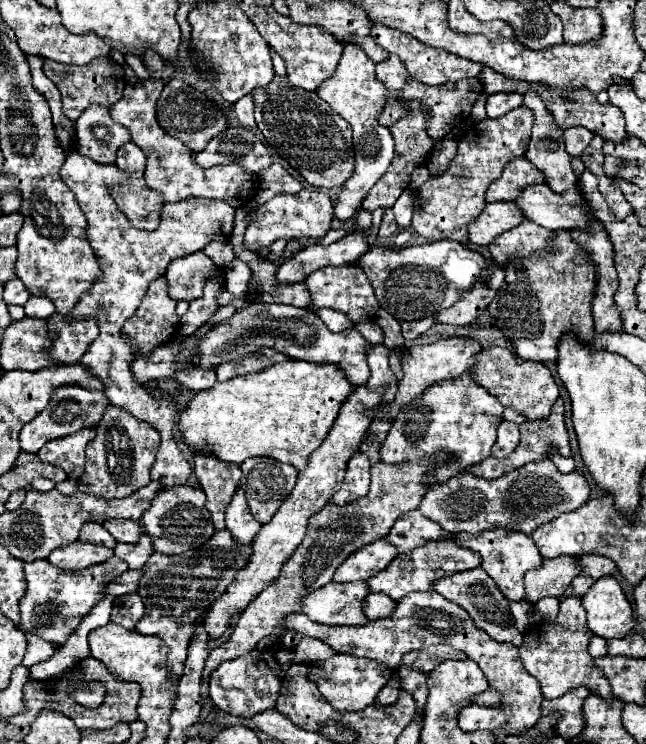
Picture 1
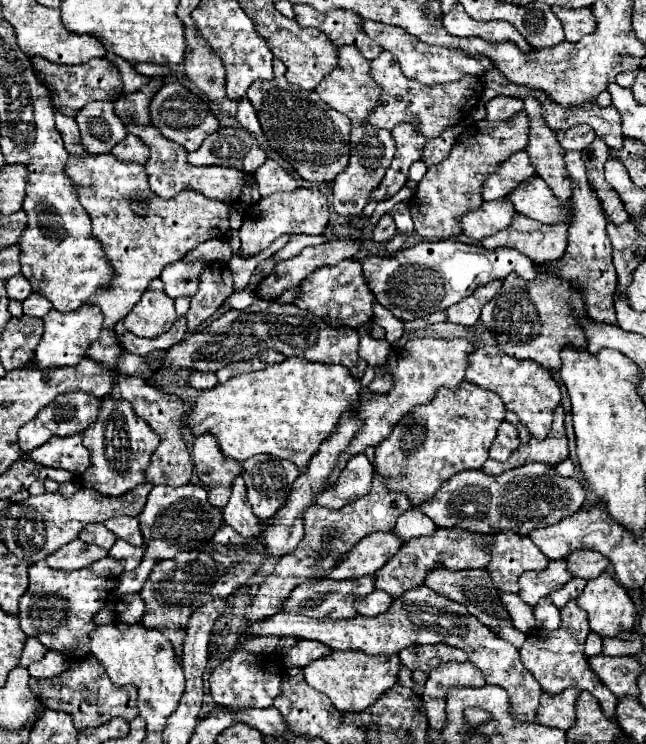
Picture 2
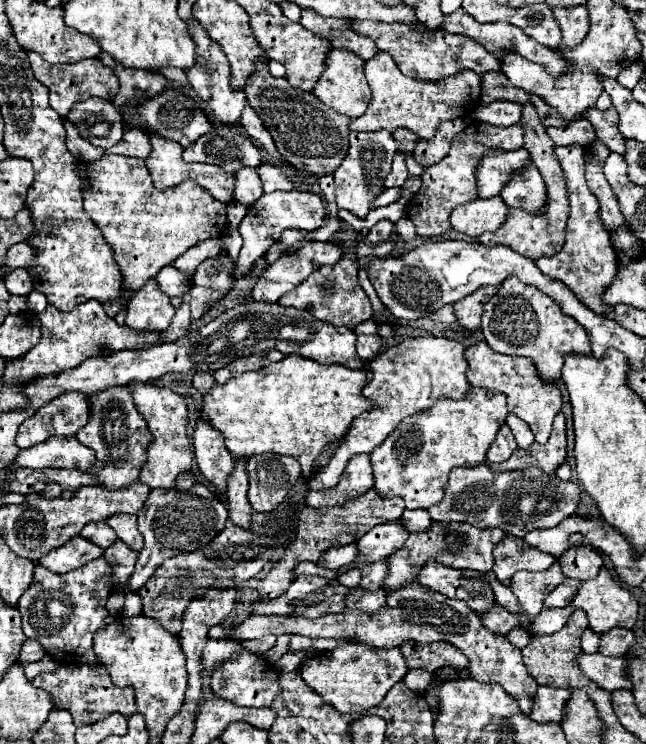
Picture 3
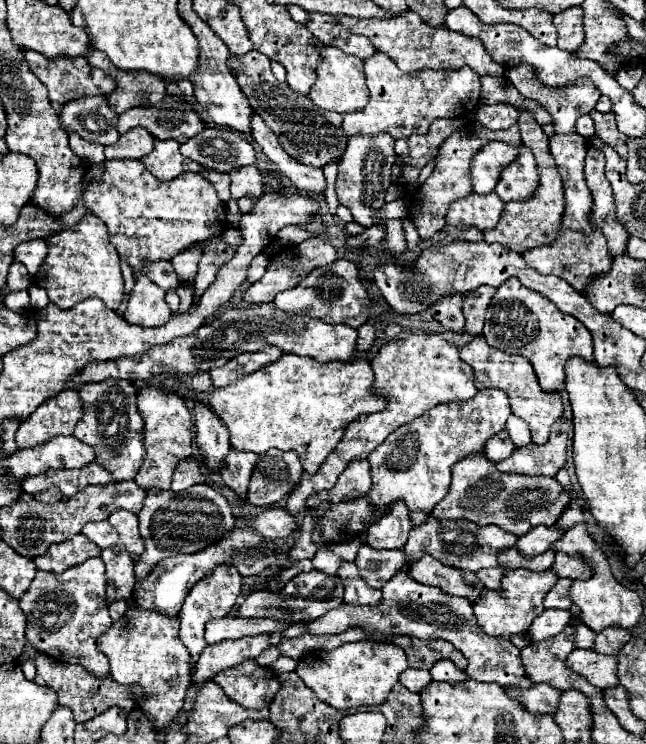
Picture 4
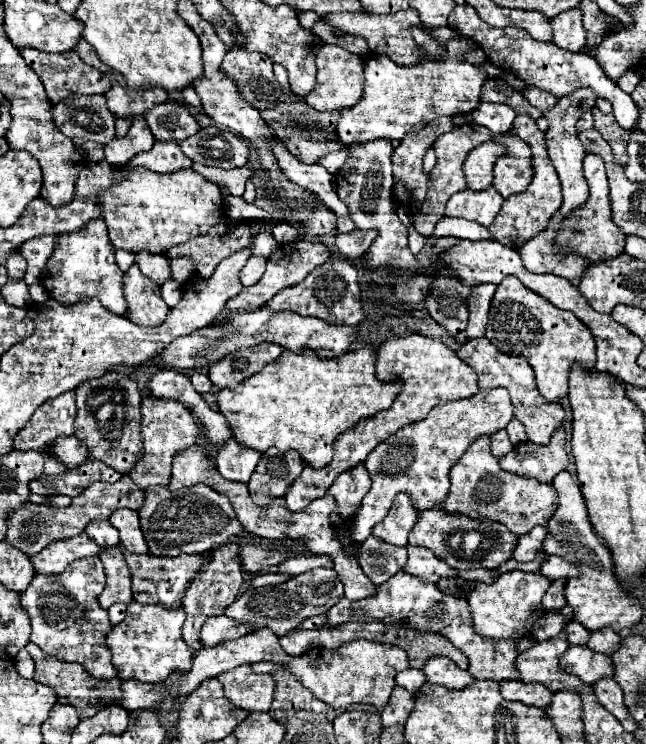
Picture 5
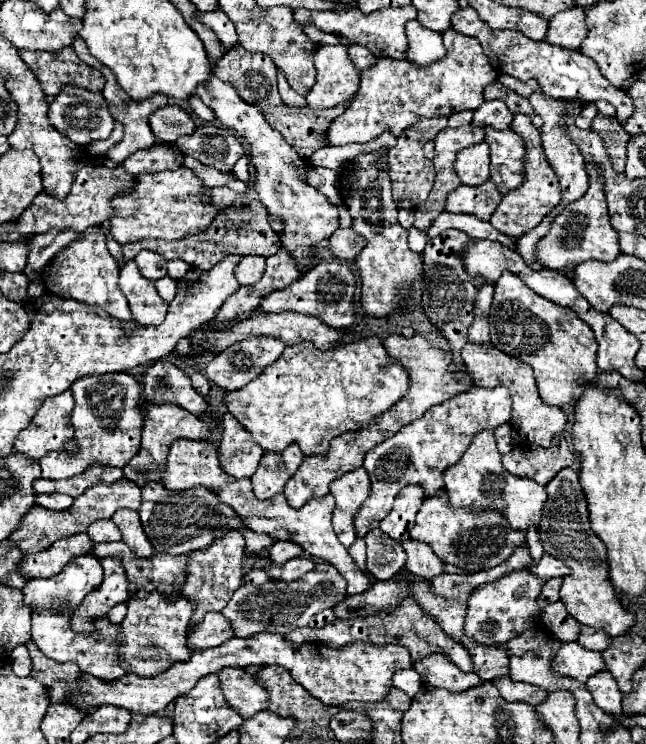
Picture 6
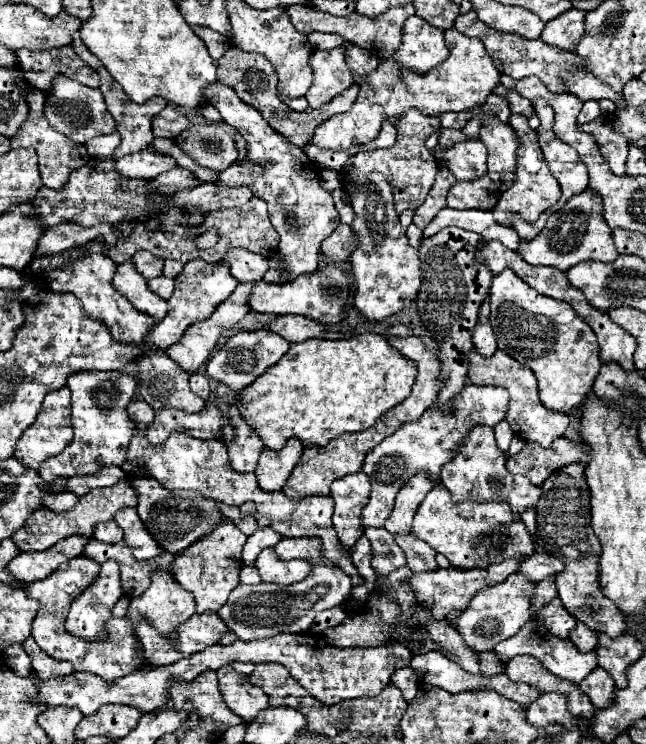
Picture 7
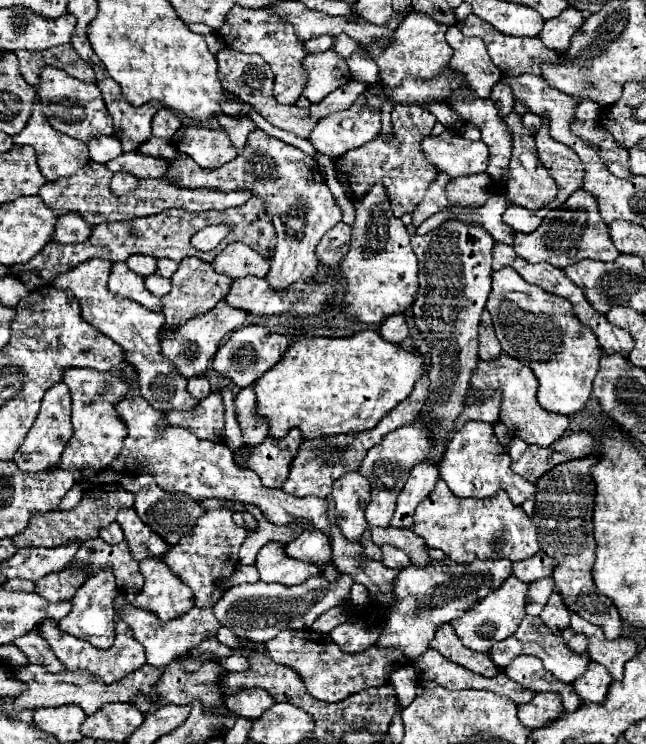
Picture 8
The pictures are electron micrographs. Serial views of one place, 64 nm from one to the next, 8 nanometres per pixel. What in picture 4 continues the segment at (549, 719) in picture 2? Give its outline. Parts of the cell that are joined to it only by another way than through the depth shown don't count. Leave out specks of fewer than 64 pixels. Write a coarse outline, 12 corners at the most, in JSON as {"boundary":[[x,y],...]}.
{"boundary":[[548,684],[506,690],[534,716],[554,716],[560,690]]}

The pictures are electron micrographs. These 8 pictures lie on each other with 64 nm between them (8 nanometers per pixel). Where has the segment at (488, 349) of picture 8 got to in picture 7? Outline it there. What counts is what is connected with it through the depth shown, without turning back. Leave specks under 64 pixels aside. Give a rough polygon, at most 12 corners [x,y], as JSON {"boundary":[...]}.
{"boundary":[[488,298],[480,306],[472,332],[474,348],[482,356],[496,352],[496,338],[488,322]]}

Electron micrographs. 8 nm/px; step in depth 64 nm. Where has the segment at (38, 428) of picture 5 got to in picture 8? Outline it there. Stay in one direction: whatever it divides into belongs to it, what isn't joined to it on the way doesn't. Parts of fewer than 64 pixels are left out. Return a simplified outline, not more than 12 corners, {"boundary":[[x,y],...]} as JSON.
{"boundary":[[64,382],[44,394],[38,418],[16,450],[24,472],[60,460],[72,438]]}

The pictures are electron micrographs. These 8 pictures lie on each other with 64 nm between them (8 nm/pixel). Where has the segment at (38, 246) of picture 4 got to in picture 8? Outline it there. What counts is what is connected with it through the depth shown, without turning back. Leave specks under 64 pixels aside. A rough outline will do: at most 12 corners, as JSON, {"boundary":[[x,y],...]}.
{"boundary":[[80,214],[58,218],[52,240],[58,244],[86,242],[92,226]]}

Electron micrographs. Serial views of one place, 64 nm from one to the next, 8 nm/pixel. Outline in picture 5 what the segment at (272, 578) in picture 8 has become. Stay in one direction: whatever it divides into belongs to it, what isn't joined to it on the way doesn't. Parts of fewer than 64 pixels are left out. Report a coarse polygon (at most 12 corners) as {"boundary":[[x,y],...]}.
{"boundary":[[292,556],[278,566],[290,576],[330,566],[328,556]]}

